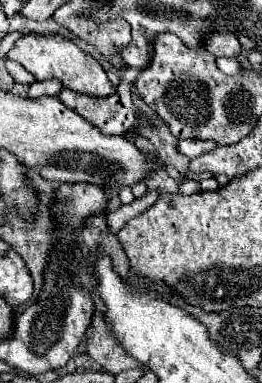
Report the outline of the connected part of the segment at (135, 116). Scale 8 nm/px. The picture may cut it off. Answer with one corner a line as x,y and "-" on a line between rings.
120,84
116,92
108,98
94,98
86,94
72,92
64,88
58,96
68,108
86,118
90,124
96,124
102,132
114,136
128,136
132,132
140,132
142,128
150,128
152,120
144,118
134,108
130,98
130,86

